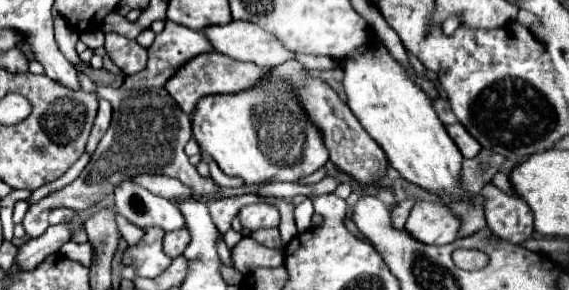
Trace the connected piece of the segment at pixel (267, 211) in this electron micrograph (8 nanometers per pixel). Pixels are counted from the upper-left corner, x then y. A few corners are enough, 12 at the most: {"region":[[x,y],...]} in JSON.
{"region":[[270,204],[240,210],[244,228],[276,228],[280,214]]}

